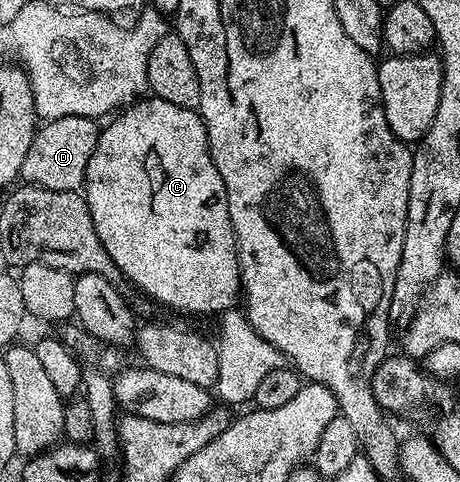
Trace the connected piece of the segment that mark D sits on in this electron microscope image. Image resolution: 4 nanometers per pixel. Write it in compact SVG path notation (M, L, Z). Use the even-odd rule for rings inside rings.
M66 115L66 119L45 121L37 128L34 143L26 151L20 177L29 185L37 185L50 191L76 191L84 184L90 155L100 138L101 126L91 117Z

